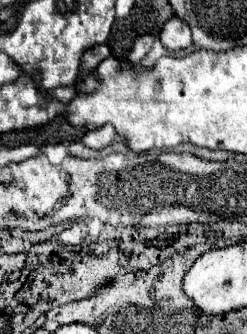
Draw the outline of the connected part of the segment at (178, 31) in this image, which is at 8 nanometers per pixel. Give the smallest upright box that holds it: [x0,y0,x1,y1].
[160,16,192,50]

